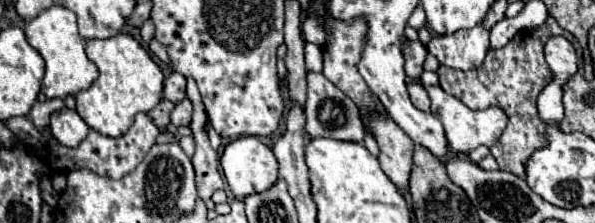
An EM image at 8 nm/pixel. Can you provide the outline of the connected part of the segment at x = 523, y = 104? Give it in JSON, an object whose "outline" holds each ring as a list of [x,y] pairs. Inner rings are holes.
{"outline":[[[548,18],[536,30],[518,32],[504,48],[490,48],[480,68],[464,72],[464,70],[452,70],[448,66],[440,66],[436,70],[440,78],[440,86],[448,94],[462,100],[468,108],[484,110],[490,106],[498,106],[506,112],[508,124],[500,134],[500,140],[496,140],[496,144],[490,148],[490,152],[500,164],[500,170],[512,172],[520,178],[524,178],[524,164],[530,158],[530,154],[544,146],[544,138],[542,138],[544,124],[536,112],[536,98],[542,92],[542,88],[552,80],[552,74],[544,60],[544,44],[550,36],[556,34],[564,36],[568,42],[572,42],[578,48],[578,40],[570,32],[564,32],[554,18]]]}

